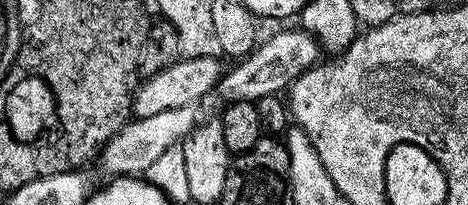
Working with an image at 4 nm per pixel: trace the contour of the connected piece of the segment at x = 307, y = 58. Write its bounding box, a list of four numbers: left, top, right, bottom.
[220,28,320,103]

